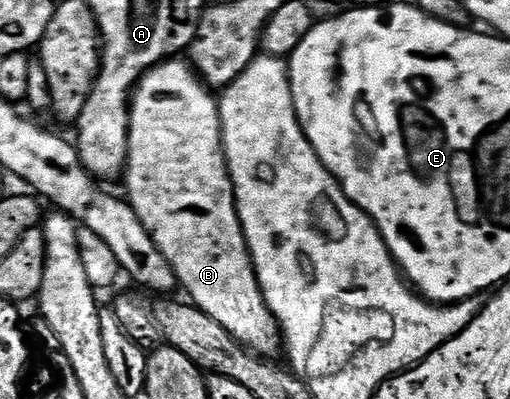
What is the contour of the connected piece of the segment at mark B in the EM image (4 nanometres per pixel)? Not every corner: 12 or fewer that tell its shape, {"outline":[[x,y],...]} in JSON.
{"outline":[[189,62],[132,92],[125,198],[189,302],[284,347]]}

